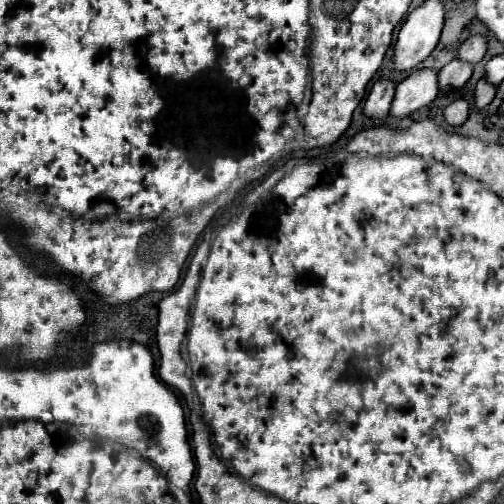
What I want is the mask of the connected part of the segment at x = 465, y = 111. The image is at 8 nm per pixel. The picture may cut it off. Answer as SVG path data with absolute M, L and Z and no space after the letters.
M457 99L453 101L449 107L445 107L443 111L443 117L445 121L451 125L451 127L459 127L467 121L467 115L469 115L469 103L465 99Z

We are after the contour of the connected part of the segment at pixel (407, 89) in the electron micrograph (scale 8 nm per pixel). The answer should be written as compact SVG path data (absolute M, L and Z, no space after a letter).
M423 69L423 71L411 73L407 79L403 79L397 85L389 115L403 119L403 117L419 111L421 107L429 105L437 97L437 93L439 93L437 71Z

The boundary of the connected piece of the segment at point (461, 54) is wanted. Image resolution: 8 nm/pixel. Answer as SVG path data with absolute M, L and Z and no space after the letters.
M471 35L459 49L457 49L457 59L465 61L465 63L471 63L471 65L477 65L483 55L487 51L487 39L481 37L481 35Z

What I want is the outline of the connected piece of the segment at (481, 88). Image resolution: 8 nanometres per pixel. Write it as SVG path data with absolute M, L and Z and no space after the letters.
M481 79L475 87L475 109L485 109L495 97L495 87L491 87L489 83L485 83L485 79Z

